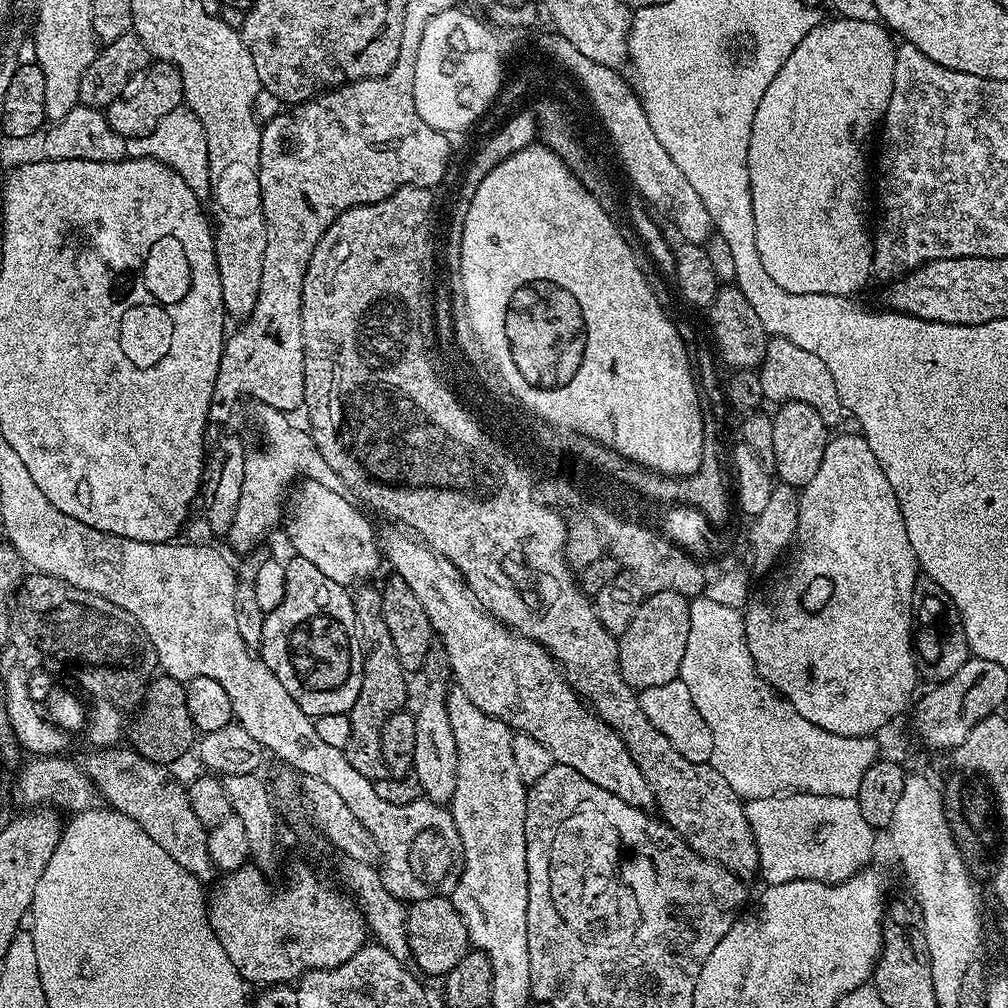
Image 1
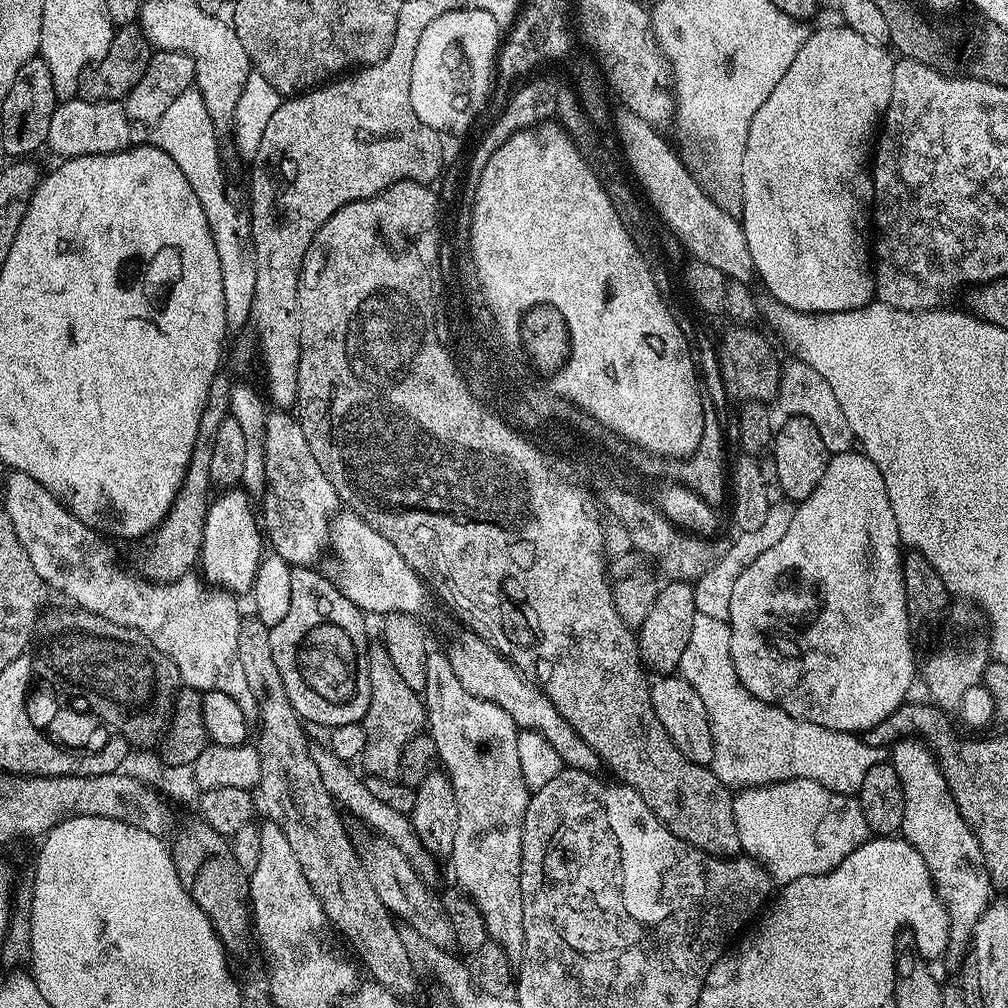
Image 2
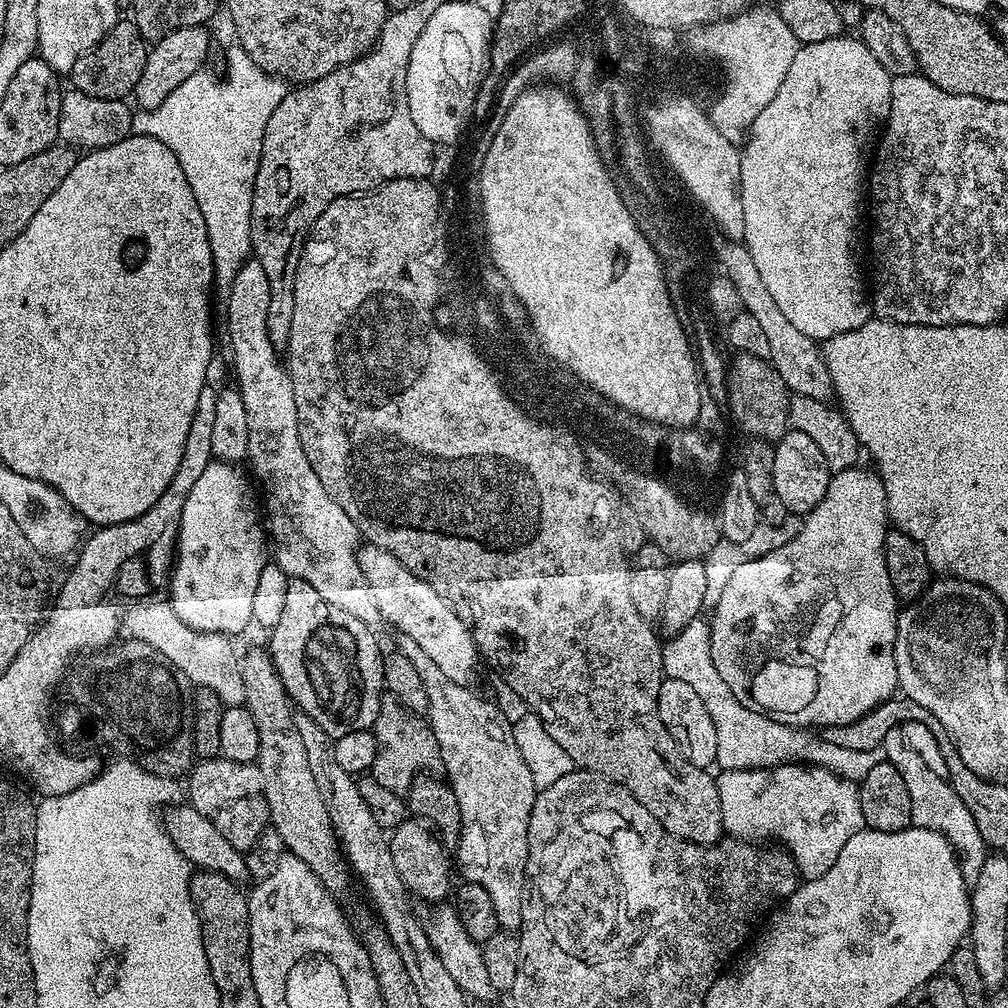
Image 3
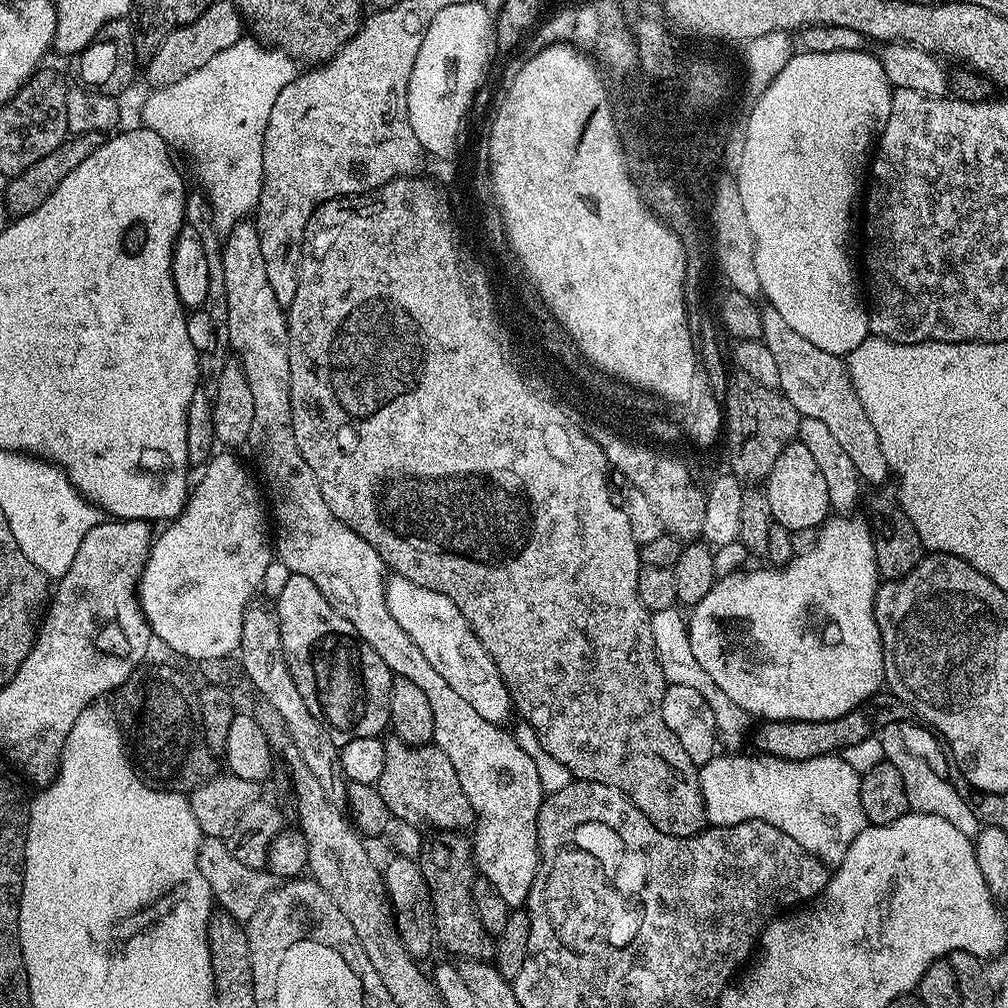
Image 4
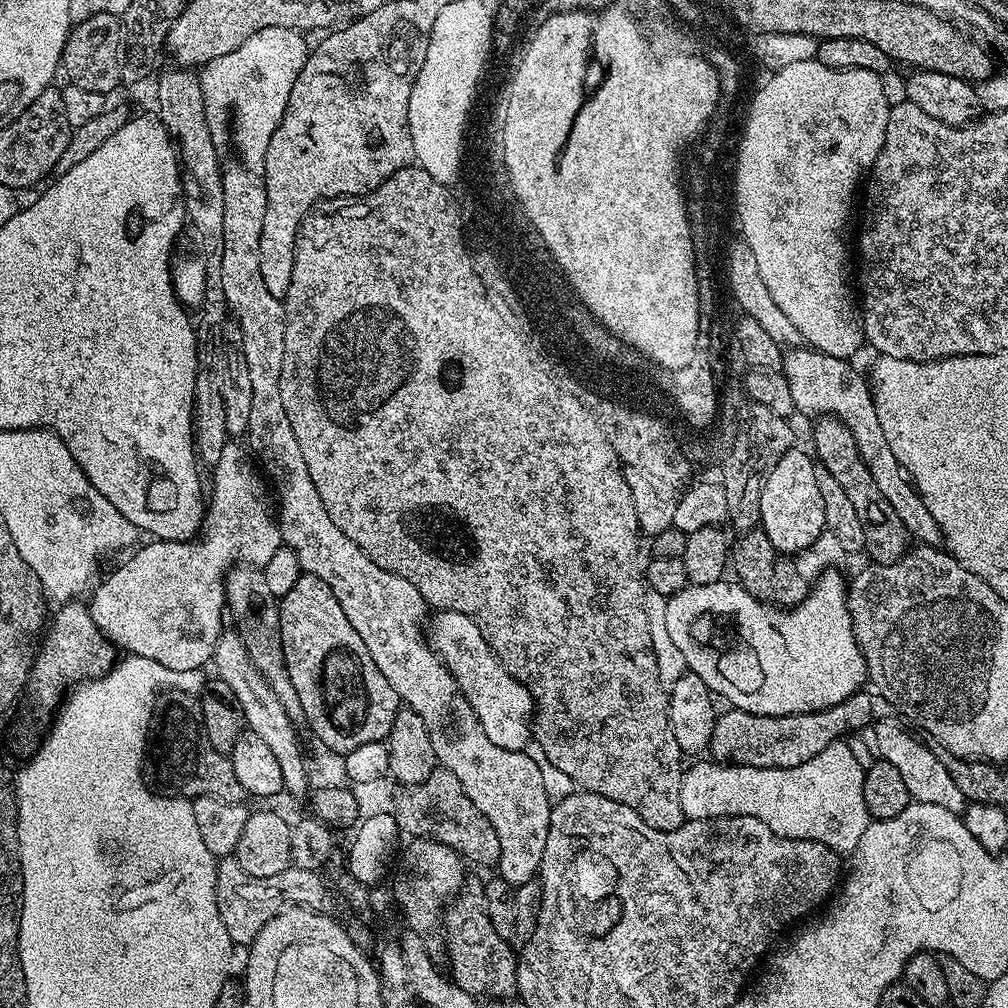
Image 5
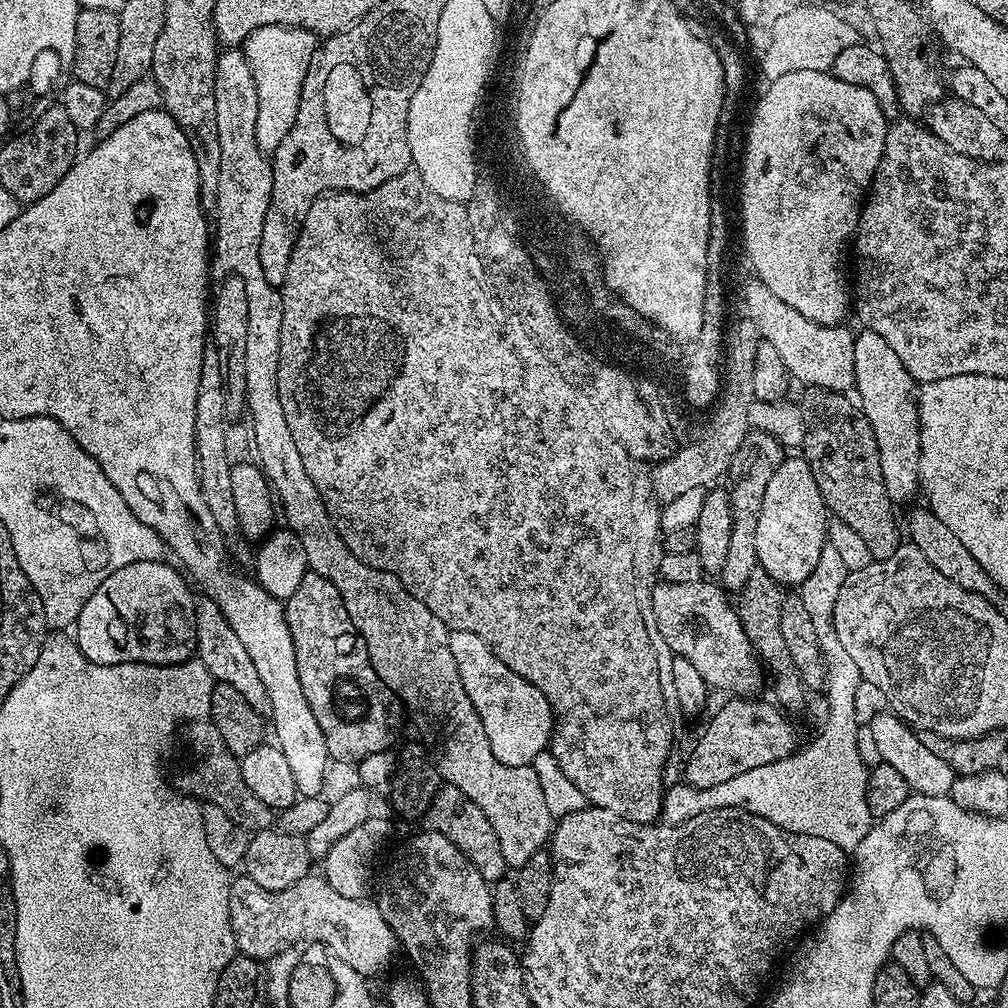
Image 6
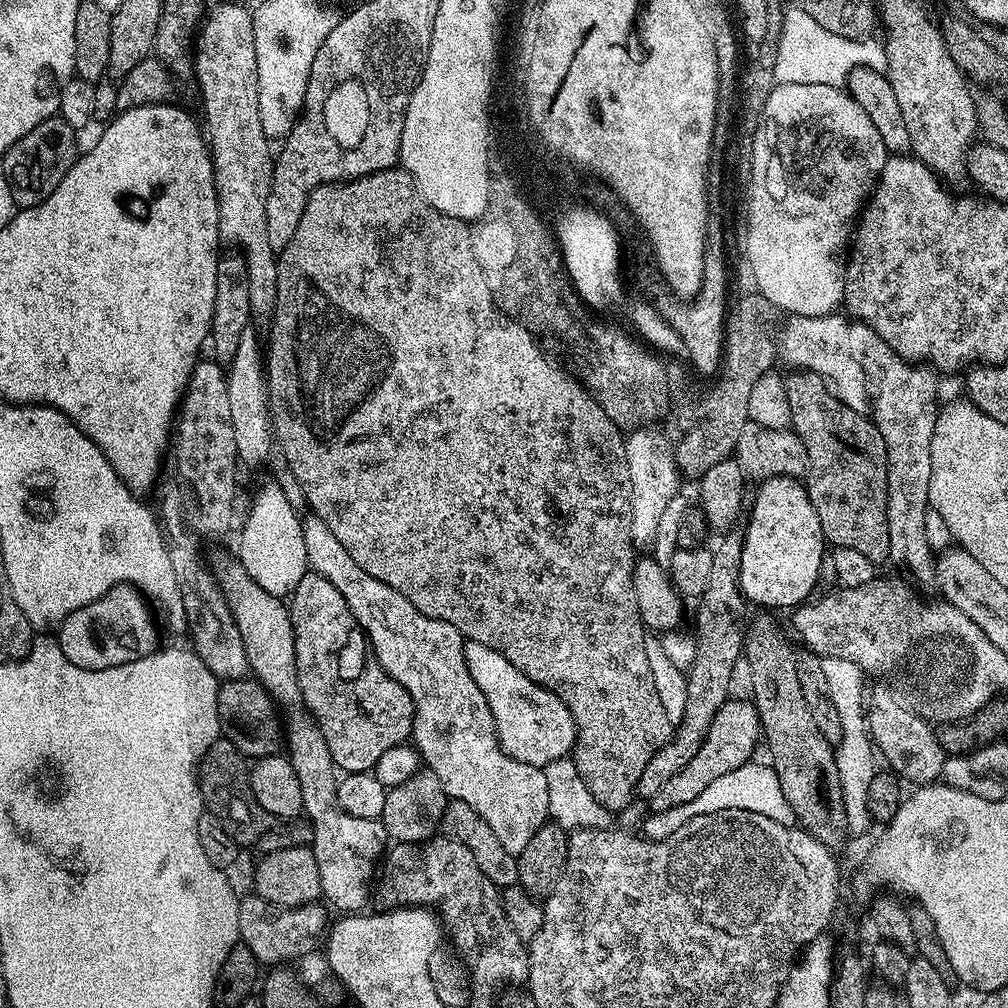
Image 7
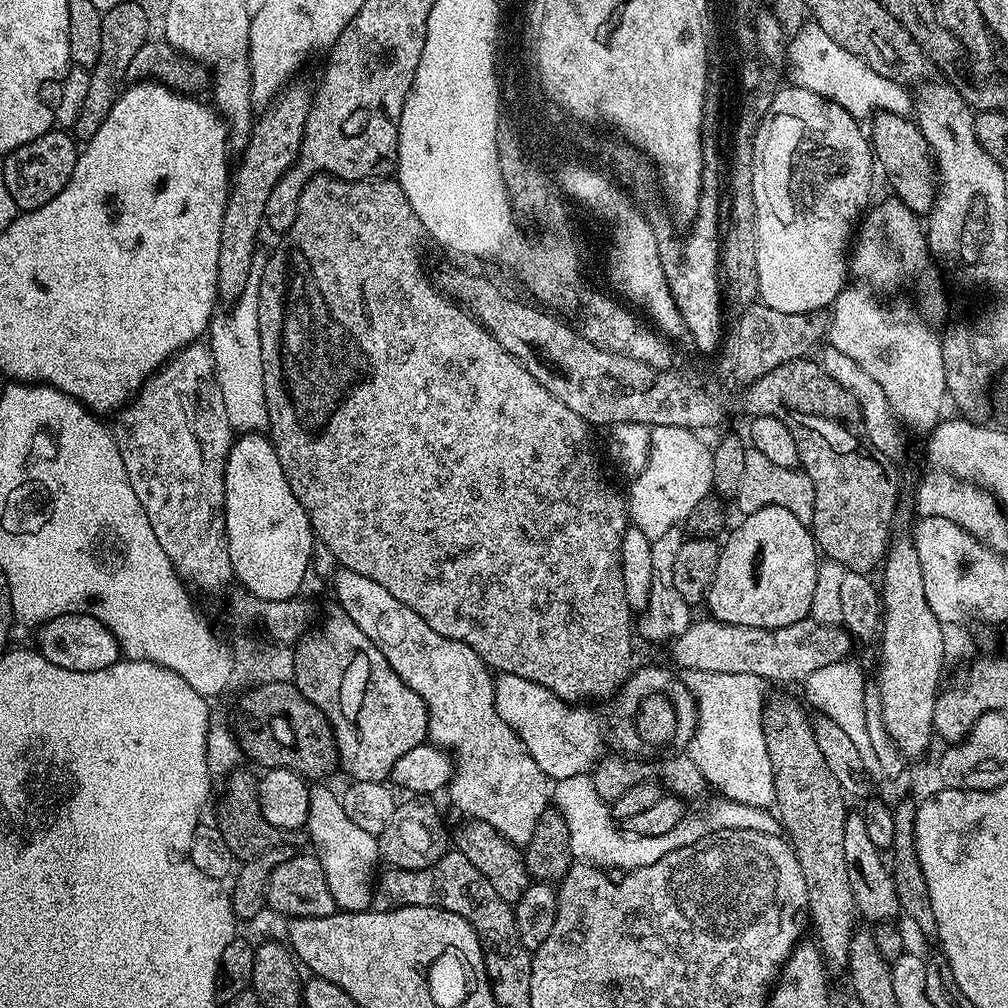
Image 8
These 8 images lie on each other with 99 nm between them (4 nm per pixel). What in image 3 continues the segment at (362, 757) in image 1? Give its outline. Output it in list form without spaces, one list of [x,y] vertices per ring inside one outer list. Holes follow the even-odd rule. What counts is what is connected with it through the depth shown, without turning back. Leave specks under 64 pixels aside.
[[[381,699],[378,718],[374,725],[378,754],[374,758],[370,775],[389,790],[404,794],[417,776],[441,767],[438,738],[434,738],[431,723],[423,715],[410,712],[398,701]]]

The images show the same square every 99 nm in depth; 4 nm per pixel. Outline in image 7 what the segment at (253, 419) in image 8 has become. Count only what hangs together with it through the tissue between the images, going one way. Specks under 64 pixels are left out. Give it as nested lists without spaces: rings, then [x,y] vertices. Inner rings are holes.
[[[255,329],[242,334],[238,351],[228,362],[226,370],[227,397],[229,399],[231,424],[239,461],[254,466],[262,463],[274,448],[274,433],[271,428],[271,413],[268,410],[266,366],[262,344],[258,342]]]

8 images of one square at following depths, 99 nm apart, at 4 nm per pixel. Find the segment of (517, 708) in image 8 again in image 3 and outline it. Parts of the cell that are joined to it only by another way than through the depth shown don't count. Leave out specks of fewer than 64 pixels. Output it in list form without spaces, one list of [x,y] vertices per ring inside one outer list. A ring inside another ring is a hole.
[[[365,543],[359,549],[362,574],[366,574],[366,582],[370,586],[370,594],[374,594],[374,602],[380,611],[380,620],[383,623],[393,624],[401,633],[401,637],[418,642],[422,650],[426,650],[434,666],[450,678],[450,682],[471,685],[476,676],[476,660],[478,653],[476,644],[472,641],[472,631],[458,618],[452,605],[434,590],[422,578],[410,574],[394,554],[382,550],[378,546]]]

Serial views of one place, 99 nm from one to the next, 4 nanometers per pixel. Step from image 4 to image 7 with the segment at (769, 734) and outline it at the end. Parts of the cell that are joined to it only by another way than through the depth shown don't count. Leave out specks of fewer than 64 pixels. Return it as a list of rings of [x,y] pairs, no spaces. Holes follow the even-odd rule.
[[[728,699],[714,714],[714,722],[710,722],[704,741],[698,746],[698,754],[694,754],[694,758],[690,758],[690,762],[686,762],[686,766],[682,766],[682,770],[678,770],[678,774],[674,774],[674,778],[670,778],[670,782],[666,782],[666,786],[652,796],[650,807],[653,813],[666,814],[674,806],[694,802],[694,798],[698,798],[698,794],[702,794],[702,790],[714,782],[714,778],[722,778],[722,774],[730,774],[749,763],[755,757],[752,755],[756,752],[756,743],[759,745],[761,740],[759,714],[755,705],[747,699]]]

